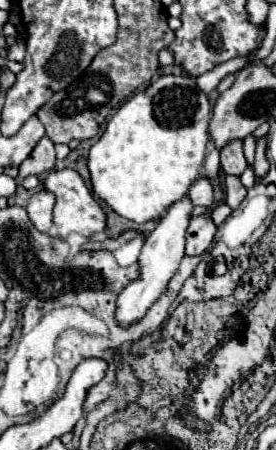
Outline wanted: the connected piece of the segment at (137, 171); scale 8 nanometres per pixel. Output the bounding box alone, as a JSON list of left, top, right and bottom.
[89,76,211,224]

